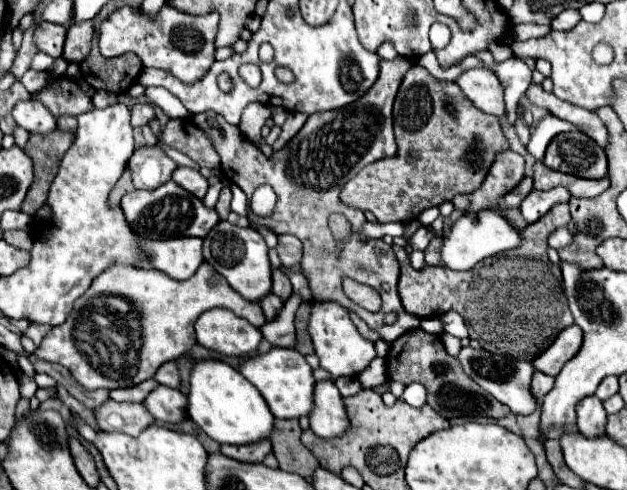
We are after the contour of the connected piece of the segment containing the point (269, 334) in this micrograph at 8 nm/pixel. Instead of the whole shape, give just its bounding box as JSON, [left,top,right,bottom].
[260,294,300,348]

